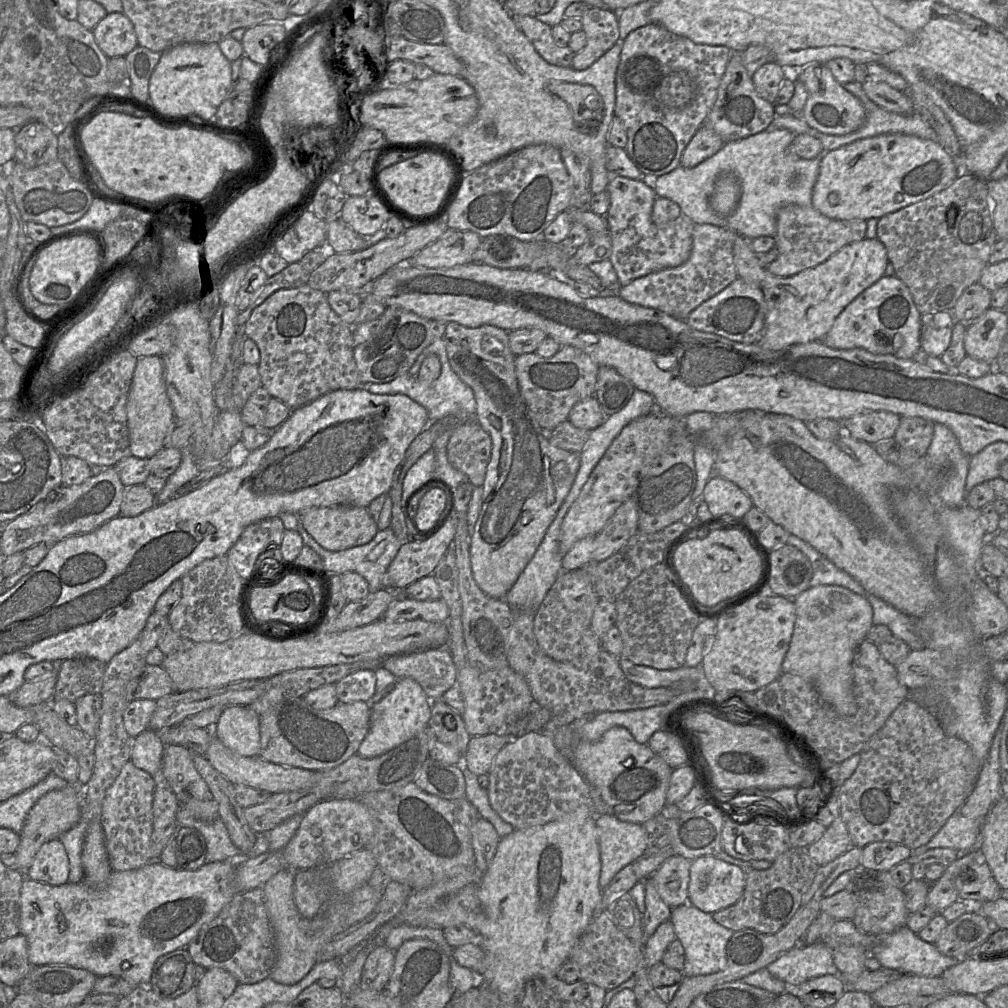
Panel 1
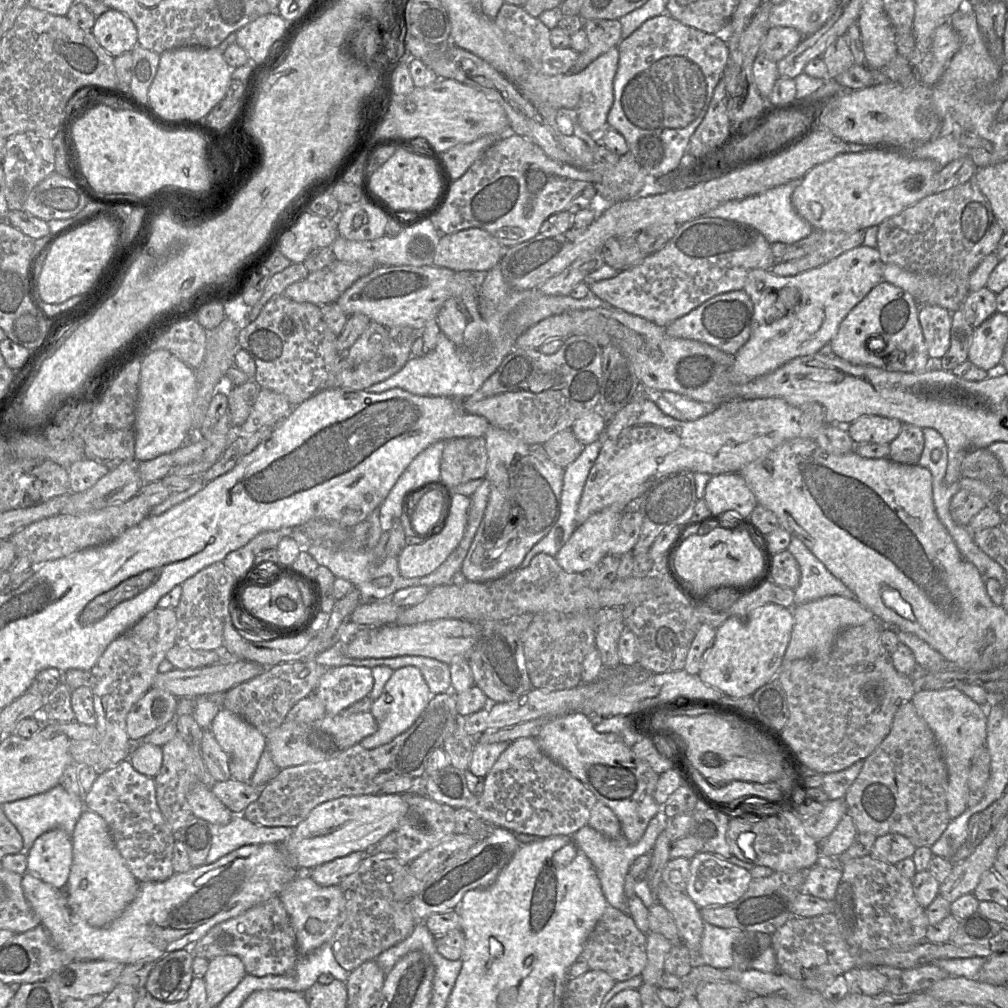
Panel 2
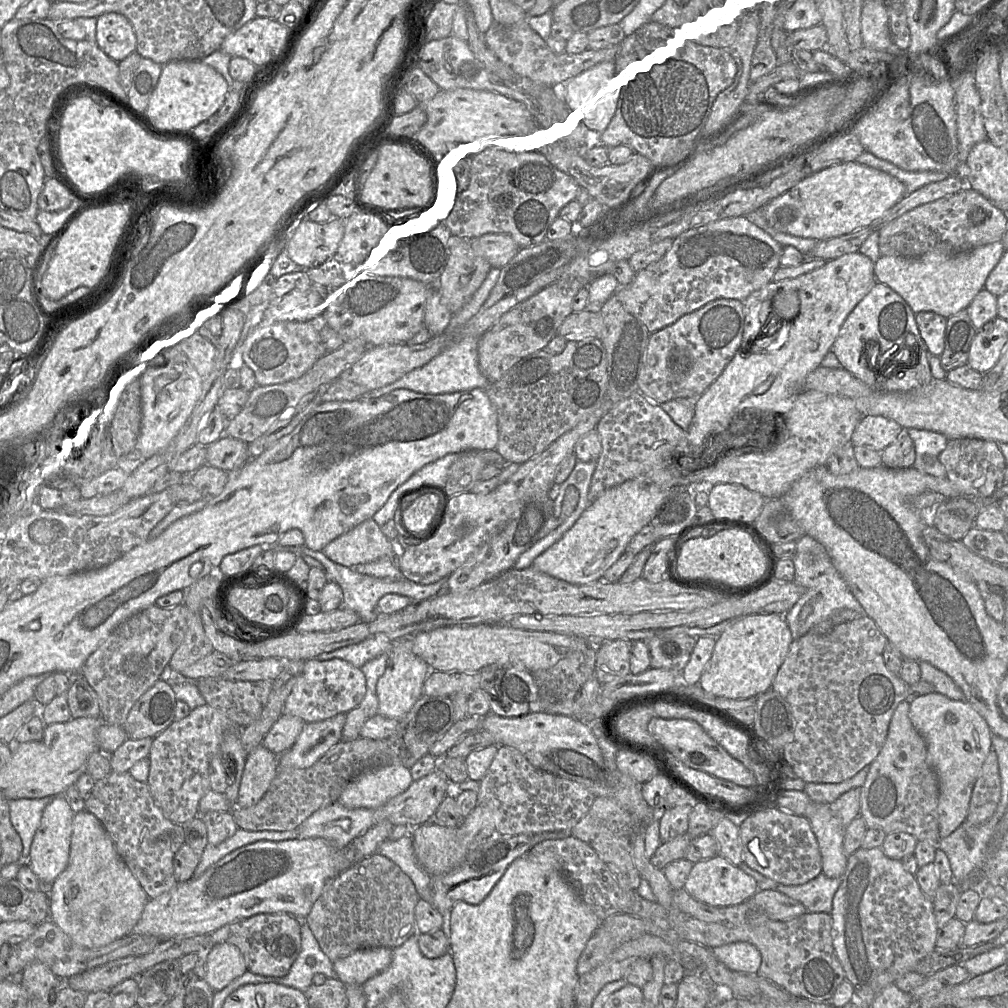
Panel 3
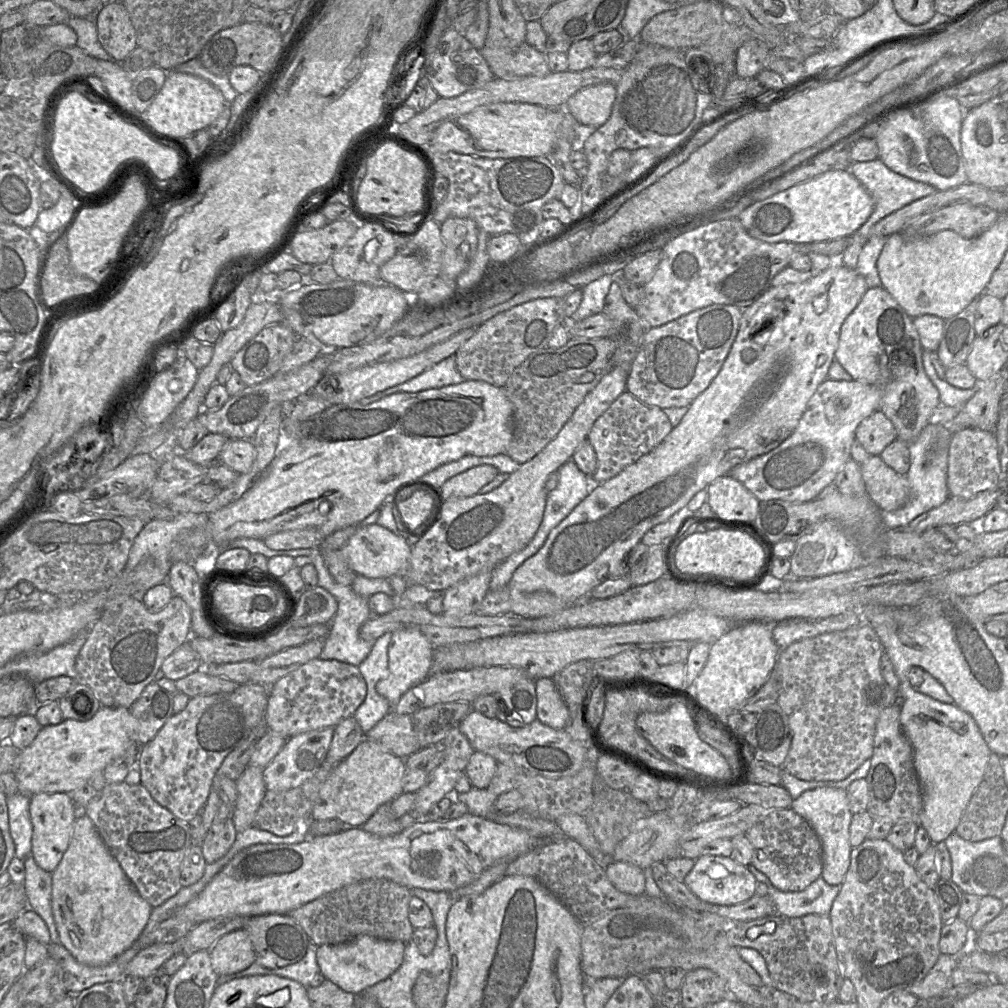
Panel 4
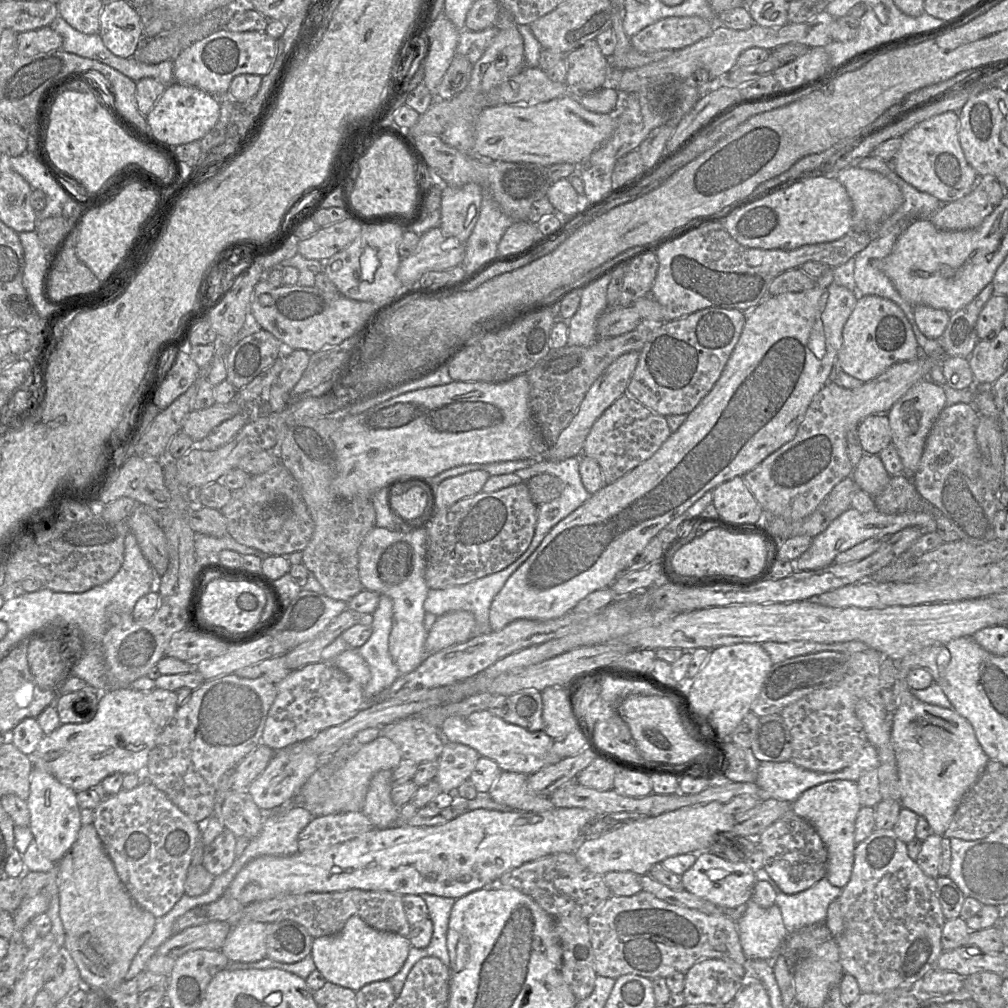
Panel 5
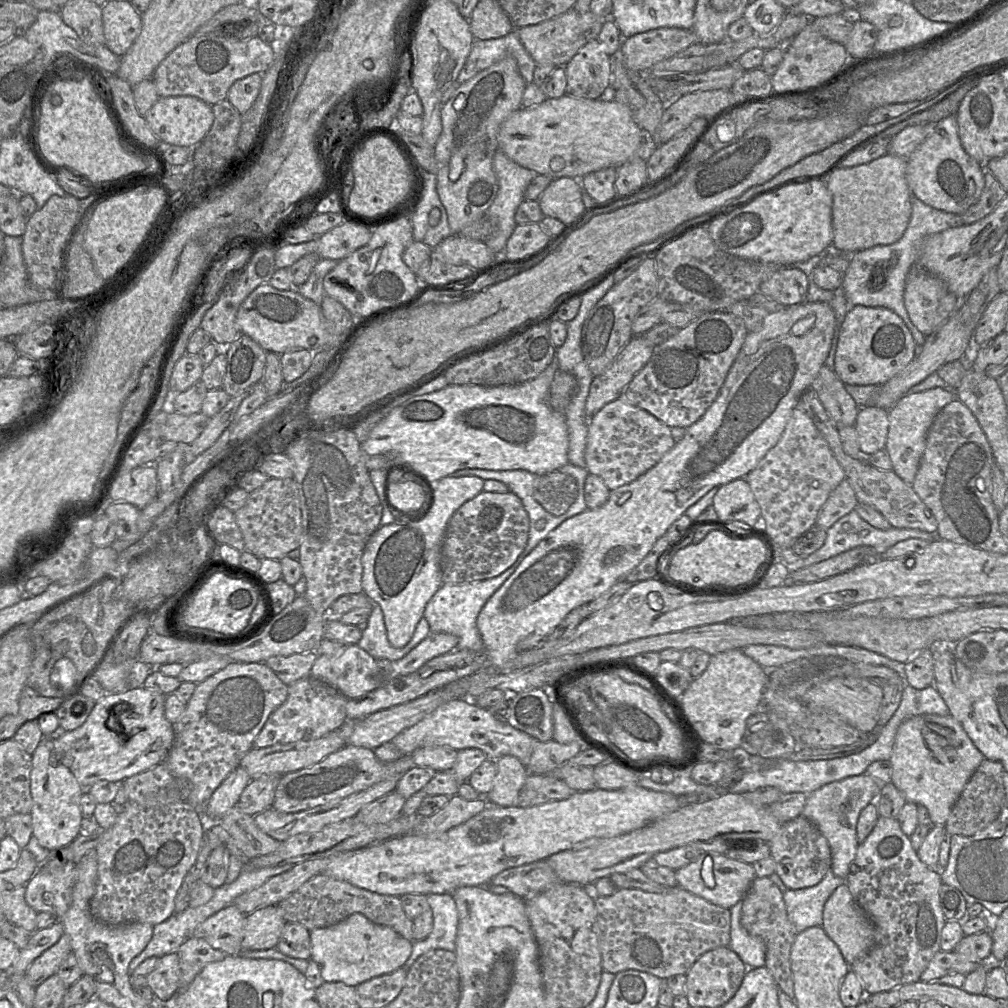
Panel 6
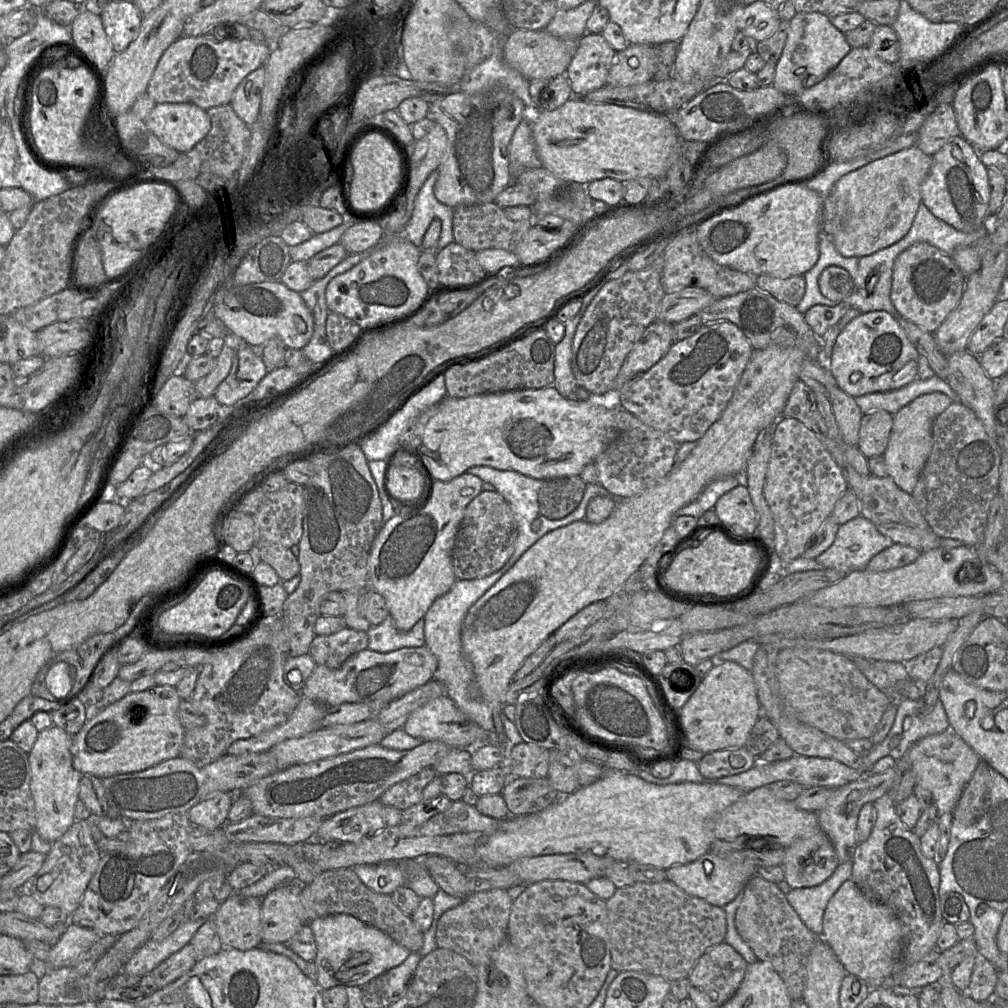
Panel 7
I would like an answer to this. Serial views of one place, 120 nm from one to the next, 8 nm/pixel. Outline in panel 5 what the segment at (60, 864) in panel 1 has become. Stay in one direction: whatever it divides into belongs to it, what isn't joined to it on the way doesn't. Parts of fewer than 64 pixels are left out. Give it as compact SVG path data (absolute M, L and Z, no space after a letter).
M32 769L30 792L26 800L30 812L29 829L40 853L53 863L59 862L71 849L82 827L76 793L50 773Z

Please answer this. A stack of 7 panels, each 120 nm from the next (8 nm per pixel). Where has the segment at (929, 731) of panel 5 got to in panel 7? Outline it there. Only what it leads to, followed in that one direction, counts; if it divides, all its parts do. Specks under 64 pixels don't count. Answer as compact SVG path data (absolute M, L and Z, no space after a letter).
M951 729L922 738L911 746L908 754L916 783L932 793L938 817L954 810L963 789L981 761L976 752Z

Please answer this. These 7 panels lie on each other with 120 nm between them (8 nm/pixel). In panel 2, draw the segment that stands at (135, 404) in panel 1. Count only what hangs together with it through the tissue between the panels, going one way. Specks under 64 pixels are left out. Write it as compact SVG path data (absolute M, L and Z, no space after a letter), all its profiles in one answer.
M164 349L151 351L143 357L134 422L136 460L147 461L173 453L187 442L192 433L195 396L196 375L193 368Z

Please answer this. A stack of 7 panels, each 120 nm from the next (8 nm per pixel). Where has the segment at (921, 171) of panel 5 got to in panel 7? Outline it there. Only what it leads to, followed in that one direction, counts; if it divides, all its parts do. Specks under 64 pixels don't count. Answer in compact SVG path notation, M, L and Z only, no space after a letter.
M960 135L950 138L931 157L929 173L921 185L922 203L935 217L961 232L973 232L988 224L990 184L979 152Z

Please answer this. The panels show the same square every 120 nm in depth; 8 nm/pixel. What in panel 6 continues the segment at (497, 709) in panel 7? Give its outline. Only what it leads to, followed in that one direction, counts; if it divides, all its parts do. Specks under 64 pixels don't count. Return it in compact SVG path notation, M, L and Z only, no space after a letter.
M533 523L534 533L541 535L527 548L514 565L500 575L463 584L443 584L428 601L423 617L428 621L431 632L449 633L458 638L457 649L468 649L474 652L483 652L483 642L477 628L477 617L487 600L500 588L500 586L516 570L522 560L535 548L535 546L549 533L545 528L537 530Z

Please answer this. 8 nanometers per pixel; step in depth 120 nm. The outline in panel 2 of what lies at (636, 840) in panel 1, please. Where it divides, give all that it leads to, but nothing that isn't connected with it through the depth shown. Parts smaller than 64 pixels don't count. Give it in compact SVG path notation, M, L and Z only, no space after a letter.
M665 805L659 806L658 813L650 820L644 835L637 843L629 843L624 836L611 840L588 825L570 836L572 843L581 849L591 861L600 880L601 889L608 905L615 909L627 912L627 897L624 892L625 878L635 859L652 852L659 834L665 829L668 820L665 815L665 807Z

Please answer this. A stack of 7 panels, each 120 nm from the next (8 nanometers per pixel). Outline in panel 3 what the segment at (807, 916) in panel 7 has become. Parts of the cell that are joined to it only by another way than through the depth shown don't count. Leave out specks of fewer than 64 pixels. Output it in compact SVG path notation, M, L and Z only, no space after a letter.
M823 872L801 885L778 884L776 890L799 901L807 912L832 912L833 897L841 884L841 878L829 878Z

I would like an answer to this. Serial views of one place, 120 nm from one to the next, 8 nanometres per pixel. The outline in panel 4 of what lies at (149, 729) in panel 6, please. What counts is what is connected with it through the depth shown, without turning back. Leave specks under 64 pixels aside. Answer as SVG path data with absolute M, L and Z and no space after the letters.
M101 706L87 721L65 719L57 725L44 726L28 747L19 750L14 773L18 791L29 796L58 792L70 794L130 748L141 746L134 742L134 718L129 708Z

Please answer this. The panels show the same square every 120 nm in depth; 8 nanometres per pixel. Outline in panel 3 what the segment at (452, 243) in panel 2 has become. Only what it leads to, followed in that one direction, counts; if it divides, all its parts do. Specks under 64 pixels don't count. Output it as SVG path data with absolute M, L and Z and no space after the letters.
M488 233L470 239L474 253L488 261L491 268L504 267L519 251L519 246L510 235Z

